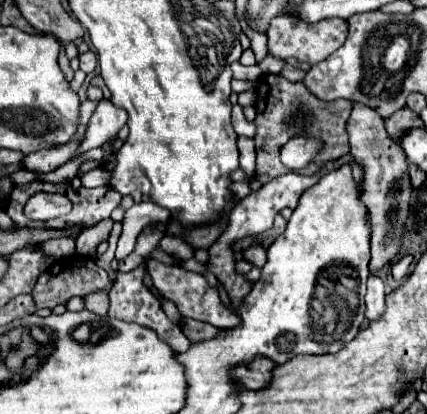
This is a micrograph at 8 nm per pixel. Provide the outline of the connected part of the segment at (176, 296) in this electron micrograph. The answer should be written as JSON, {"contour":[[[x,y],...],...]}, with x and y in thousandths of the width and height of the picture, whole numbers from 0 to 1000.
{"contour":[[[347,628],[342,647],[347,647],[347,662],[356,667],[356,681],[370,696],[370,705],[389,725],[403,725],[426,763],[440,763],[440,768],[454,768],[468,778],[487,778],[506,792],[548,792],[553,783],[562,783],[557,763],[515,729],[511,700],[487,686],[482,667],[459,662],[459,657],[440,657],[426,643],[393,643],[370,628]]]}

